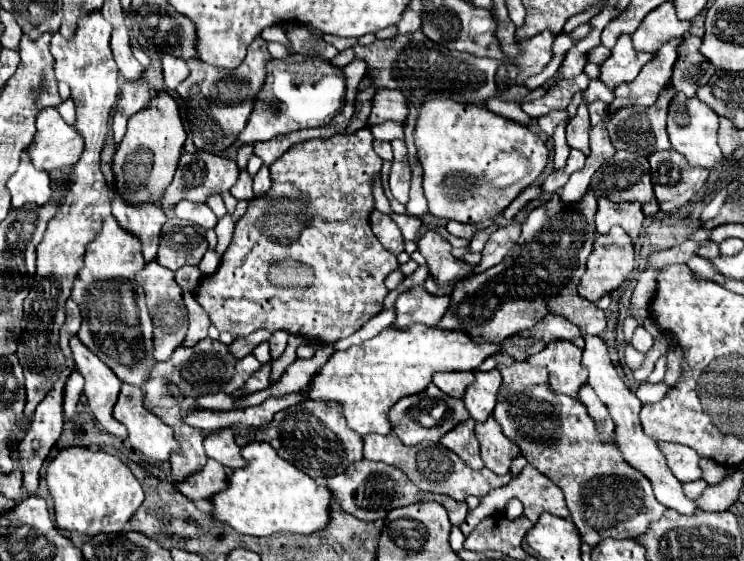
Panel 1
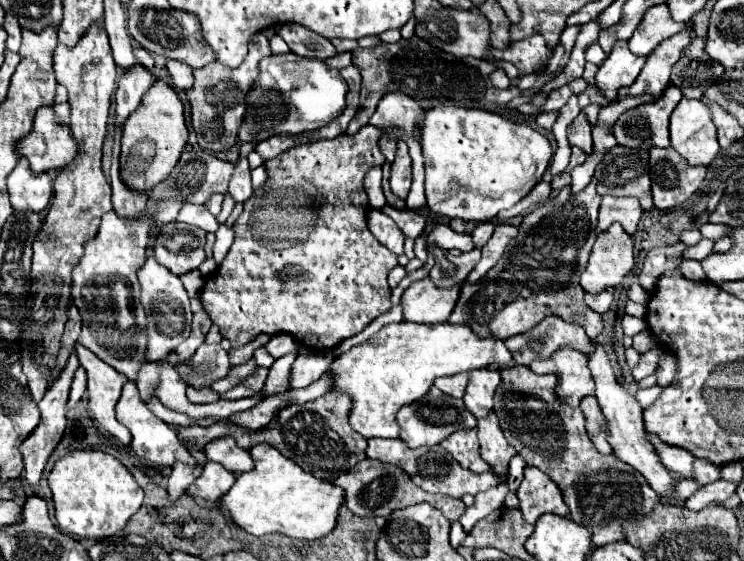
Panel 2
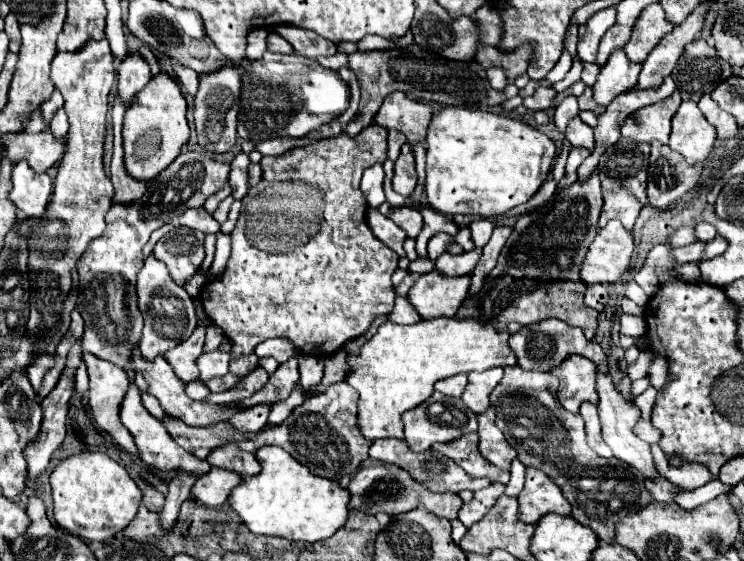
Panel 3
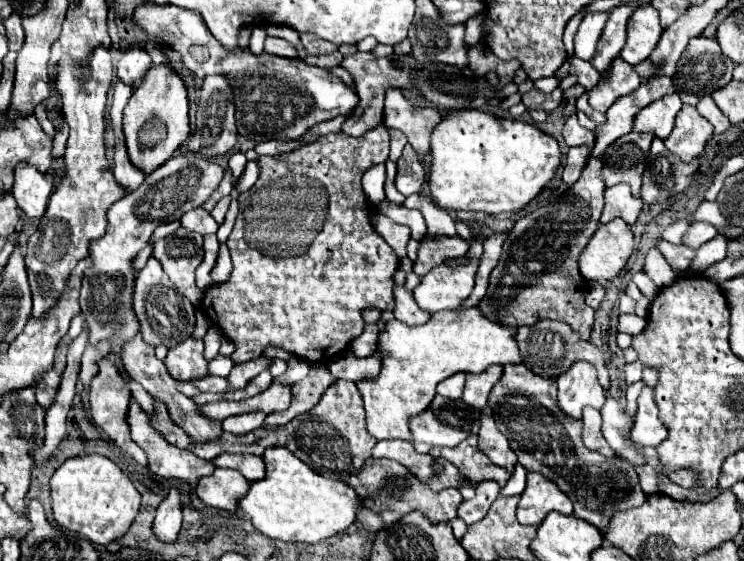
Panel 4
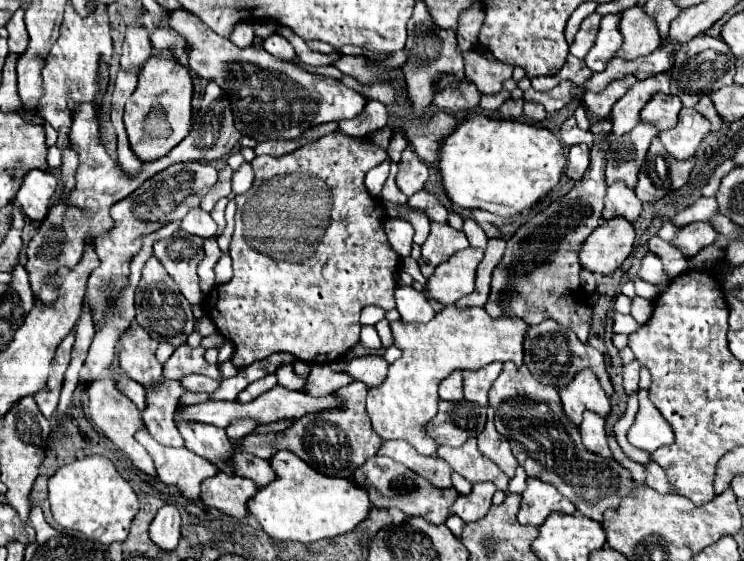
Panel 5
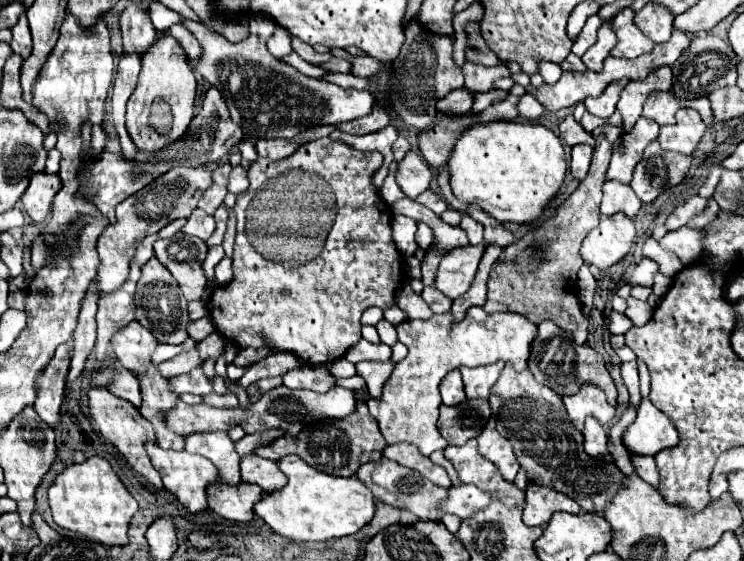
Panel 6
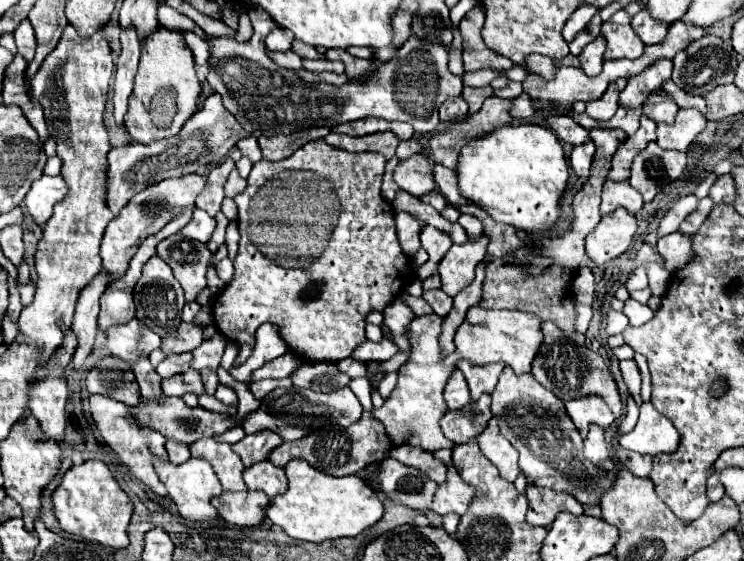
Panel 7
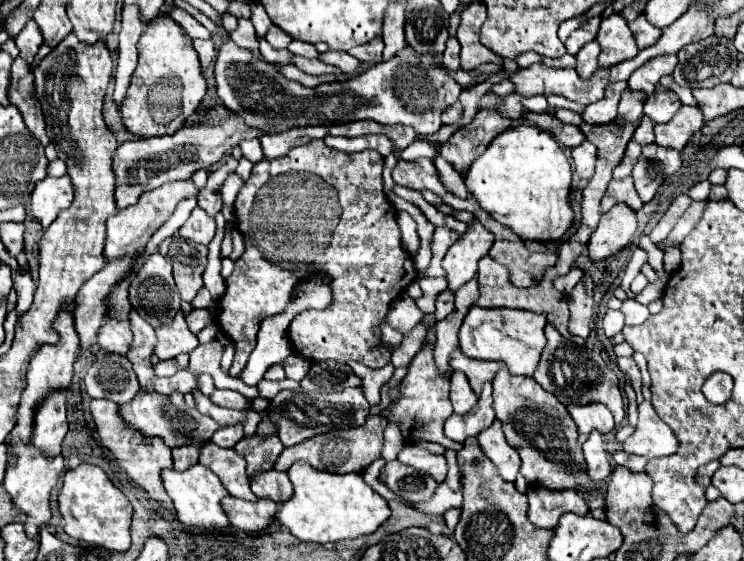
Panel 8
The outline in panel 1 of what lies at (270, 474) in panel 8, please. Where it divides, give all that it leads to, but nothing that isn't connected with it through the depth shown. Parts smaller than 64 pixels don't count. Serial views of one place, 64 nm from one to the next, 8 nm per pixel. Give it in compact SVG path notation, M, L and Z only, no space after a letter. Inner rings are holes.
M228 428L208 432L204 438L204 450L206 450L208 458L214 458L216 462L226 466L228 470L236 470L236 468L246 466L242 454L240 454L240 446L234 440L234 432Z

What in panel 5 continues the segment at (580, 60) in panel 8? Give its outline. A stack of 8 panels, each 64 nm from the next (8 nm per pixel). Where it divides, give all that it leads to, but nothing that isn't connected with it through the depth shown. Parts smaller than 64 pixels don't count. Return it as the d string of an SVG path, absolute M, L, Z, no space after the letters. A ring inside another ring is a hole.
M608 14L600 22L600 32L598 32L596 44L584 58L584 62L588 64L588 68L592 72L602 72L604 64L616 54L616 48L620 48L620 44L622 44L620 30L616 28L616 20L620 20L618 14Z

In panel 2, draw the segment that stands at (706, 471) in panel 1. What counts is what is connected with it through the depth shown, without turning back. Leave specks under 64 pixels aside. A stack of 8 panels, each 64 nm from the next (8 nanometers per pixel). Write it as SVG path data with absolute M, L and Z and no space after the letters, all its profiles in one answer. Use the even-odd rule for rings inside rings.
M694 460L694 470L692 470L692 480L698 482L698 484L710 484L714 480L720 478L720 468L718 466L712 466L710 462L706 460Z

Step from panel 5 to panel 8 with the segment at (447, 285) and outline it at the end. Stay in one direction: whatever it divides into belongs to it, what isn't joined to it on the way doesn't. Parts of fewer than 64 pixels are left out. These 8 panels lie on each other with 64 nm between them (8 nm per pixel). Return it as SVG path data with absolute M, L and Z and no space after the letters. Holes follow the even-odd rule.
M476 218L468 230L450 246L442 266L448 272L448 288L458 290L462 284L474 278L478 270L478 260L488 254L494 244L492 232L488 232Z

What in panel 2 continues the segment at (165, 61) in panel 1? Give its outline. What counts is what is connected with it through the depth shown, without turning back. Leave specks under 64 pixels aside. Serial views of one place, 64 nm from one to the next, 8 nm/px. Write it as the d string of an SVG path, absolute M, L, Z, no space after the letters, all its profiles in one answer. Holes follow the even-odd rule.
M168 60L168 70L172 74L172 86L174 88L182 88L182 90L192 88L192 84L194 84L192 68L188 68L186 64L180 64L176 60Z

